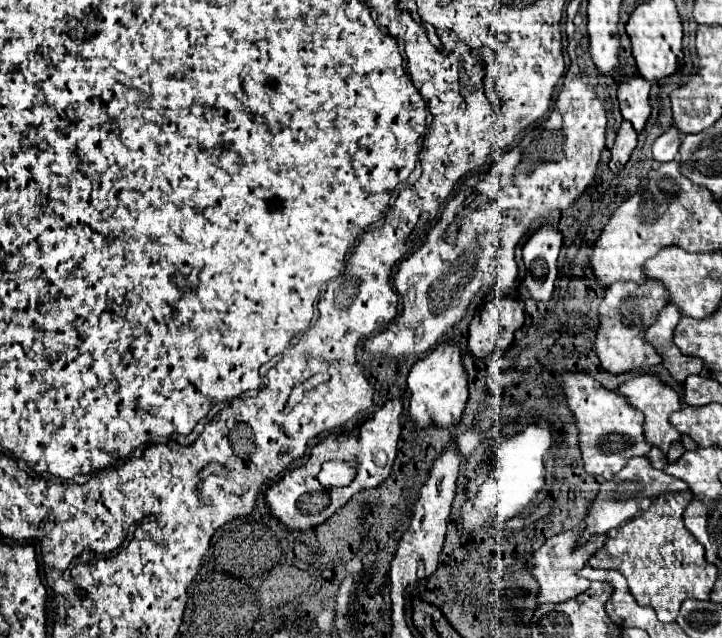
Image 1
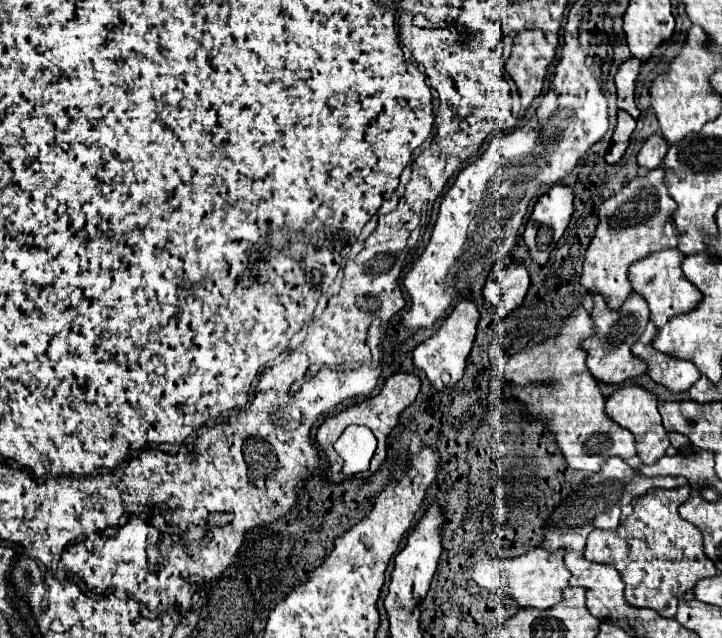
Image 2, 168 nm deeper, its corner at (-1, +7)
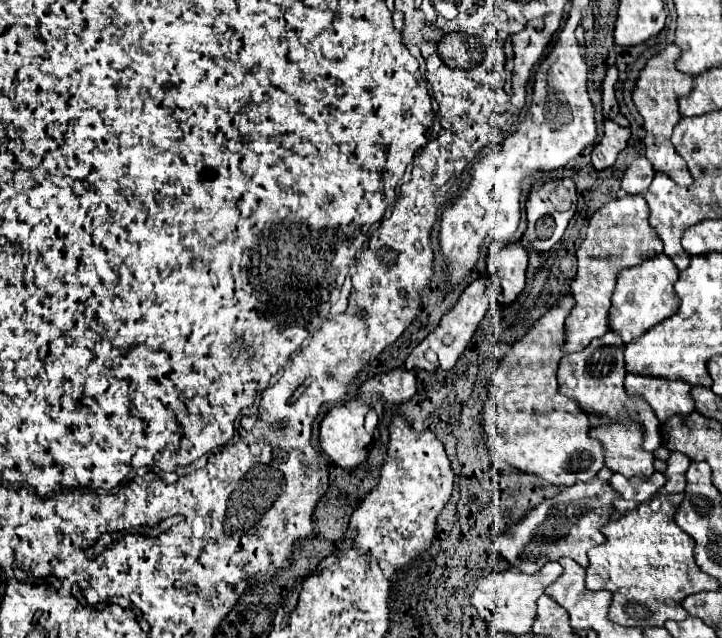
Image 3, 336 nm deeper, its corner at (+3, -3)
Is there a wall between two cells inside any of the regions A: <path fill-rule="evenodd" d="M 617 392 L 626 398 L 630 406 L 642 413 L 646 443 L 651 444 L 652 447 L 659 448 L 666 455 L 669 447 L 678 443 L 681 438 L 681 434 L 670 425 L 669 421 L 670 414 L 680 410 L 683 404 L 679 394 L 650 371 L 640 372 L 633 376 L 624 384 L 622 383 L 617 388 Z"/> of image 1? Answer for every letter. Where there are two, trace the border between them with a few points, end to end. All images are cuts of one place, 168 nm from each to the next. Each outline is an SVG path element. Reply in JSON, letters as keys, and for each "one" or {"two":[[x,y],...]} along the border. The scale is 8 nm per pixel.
{"A":"one"}

